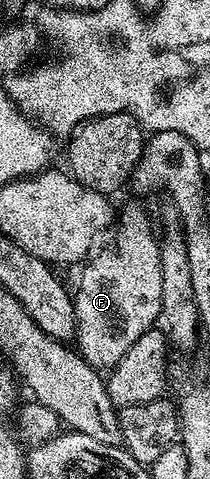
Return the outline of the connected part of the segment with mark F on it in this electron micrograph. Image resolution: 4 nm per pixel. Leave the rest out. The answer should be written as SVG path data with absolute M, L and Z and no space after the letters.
M129 205L122 213L120 210L112 237L113 242L102 253L94 252L84 262L77 293L75 289L72 294L77 328L75 349L98 371L112 369L143 331L158 324L163 299L161 242L144 207Z

